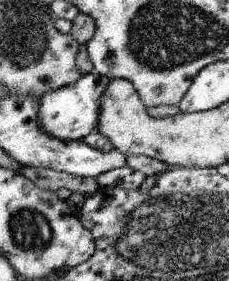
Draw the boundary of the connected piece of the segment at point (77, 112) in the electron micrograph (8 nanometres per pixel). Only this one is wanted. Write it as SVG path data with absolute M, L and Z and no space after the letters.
M87 73L75 83L52 90L40 98L39 124L49 135L62 141L84 140L97 129L101 114L101 96L105 94L110 79L99 73Z

